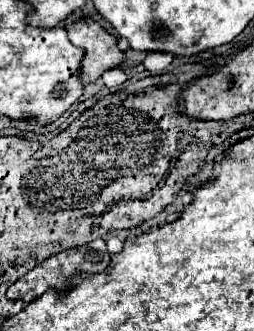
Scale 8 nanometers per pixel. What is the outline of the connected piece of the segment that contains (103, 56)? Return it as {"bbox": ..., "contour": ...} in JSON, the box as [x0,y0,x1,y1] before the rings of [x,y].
{"bbox":[68,18,126,84],"contour":[[[84,18],[76,26],[68,28],[68,38],[74,46],[82,46],[86,50],[80,74],[84,84],[96,82],[106,70],[118,68],[126,58],[118,48],[118,40],[92,18]]]}

